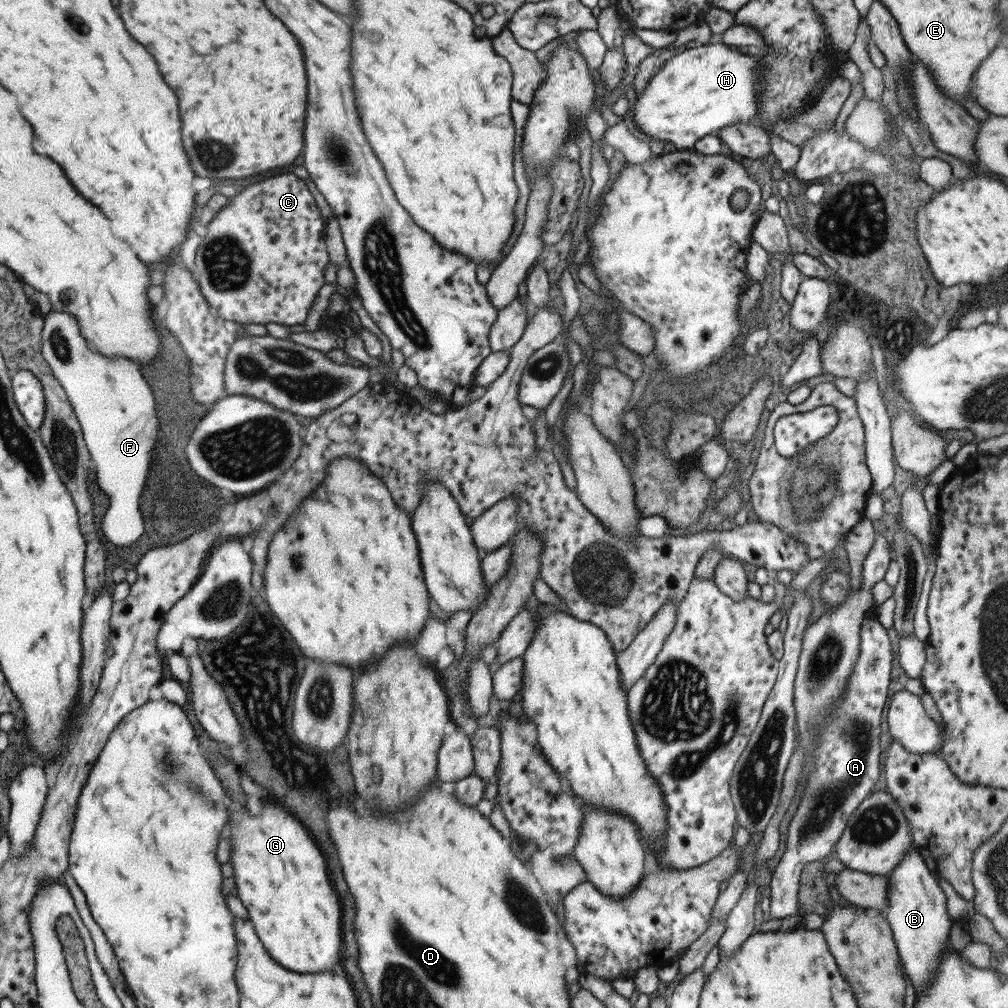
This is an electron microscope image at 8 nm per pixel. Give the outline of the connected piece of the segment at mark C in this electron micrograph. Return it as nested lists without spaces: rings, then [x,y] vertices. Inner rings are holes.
[[[280,173],[259,182],[247,184],[234,196],[229,197],[226,200],[226,205],[223,205],[222,209],[219,209],[217,214],[206,224],[207,232],[198,244],[193,260],[197,270],[195,274],[197,274],[199,292],[207,301],[208,306],[215,310],[216,316],[228,322],[229,325],[245,323],[266,325],[267,323],[275,323],[288,327],[293,326],[293,324],[303,323],[308,310],[313,304],[313,299],[317,296],[317,291],[324,284],[325,266],[330,262],[326,244],[324,243],[323,227],[324,219],[319,214],[319,209],[317,209],[313,197],[307,191],[304,181],[299,179],[295,173]]]

